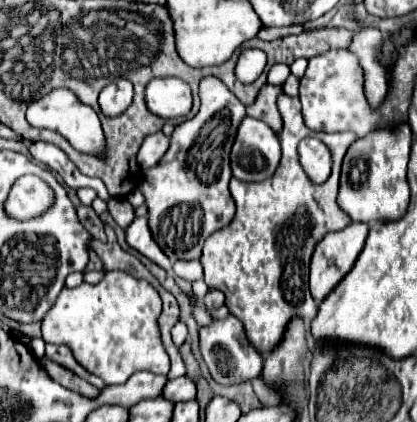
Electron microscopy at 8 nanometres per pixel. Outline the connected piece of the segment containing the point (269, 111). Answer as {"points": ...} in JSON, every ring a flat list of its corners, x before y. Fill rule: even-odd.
{"points":[[265,83,265,85,261,87,261,91,259,91,257,101,247,107,247,115,265,121,275,133,279,133,283,121,281,121,279,109,277,109,277,97,279,97,281,93,283,93,283,87,281,87,281,85]]}

